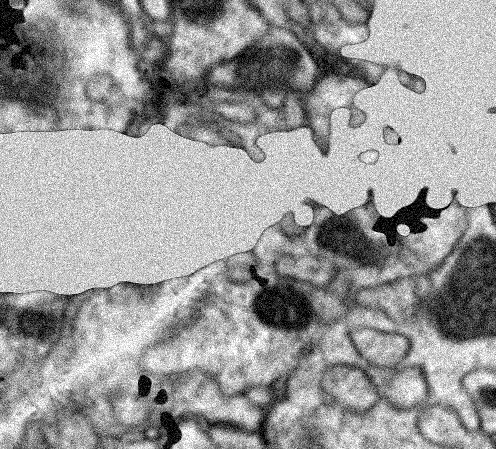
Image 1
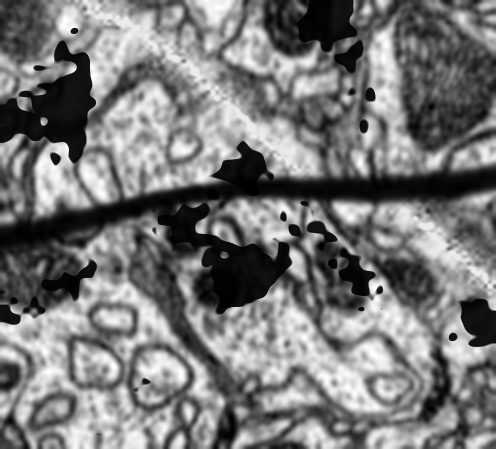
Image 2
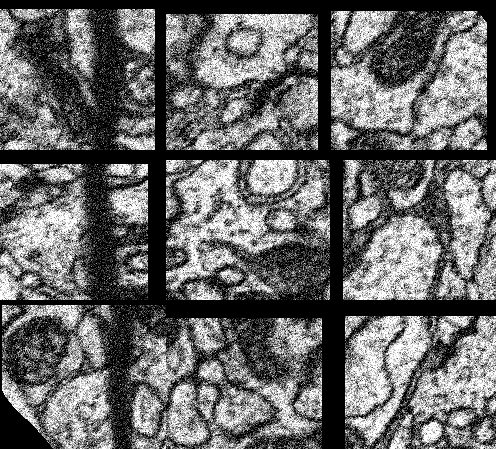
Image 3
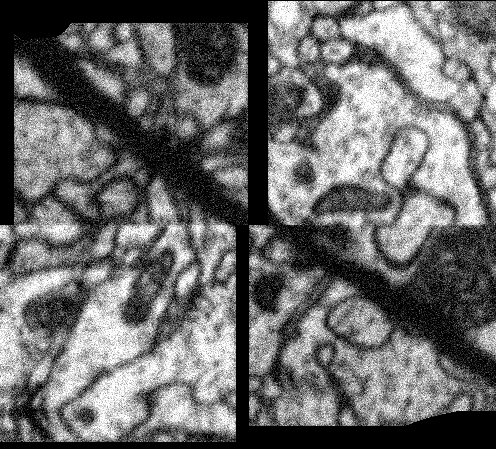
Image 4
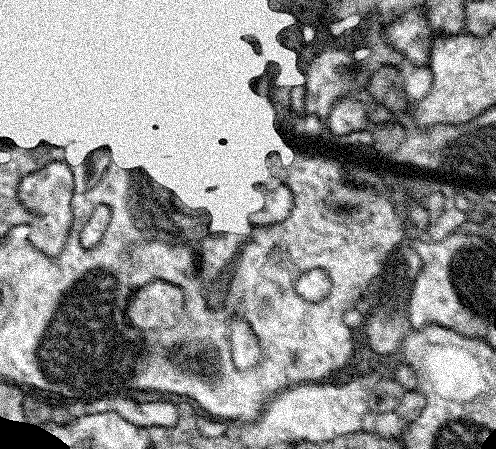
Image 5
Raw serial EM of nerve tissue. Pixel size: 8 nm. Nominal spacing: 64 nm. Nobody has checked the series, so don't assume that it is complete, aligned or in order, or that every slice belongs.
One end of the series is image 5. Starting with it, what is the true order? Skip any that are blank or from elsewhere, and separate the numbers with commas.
5, 2, 4, 1, 3

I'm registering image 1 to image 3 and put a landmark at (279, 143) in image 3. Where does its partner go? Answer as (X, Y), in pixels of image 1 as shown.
(196, 124)

